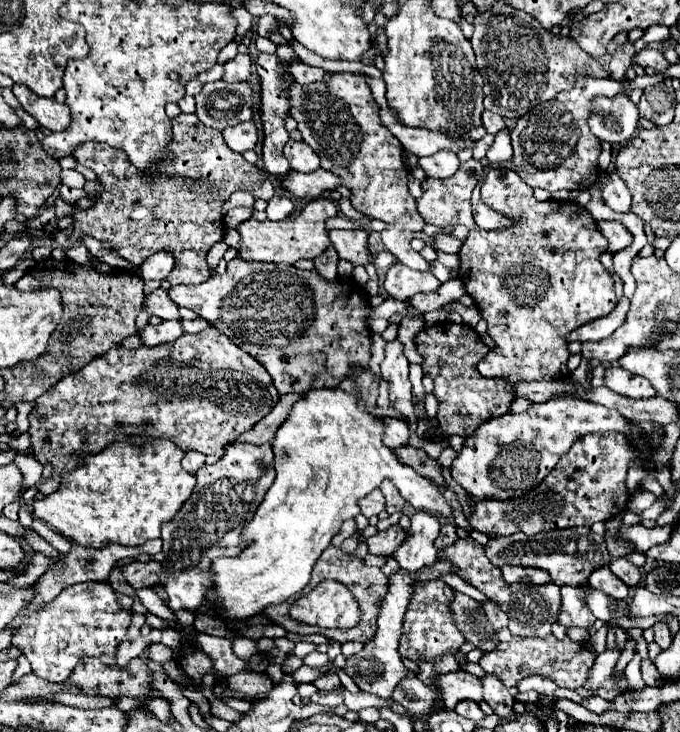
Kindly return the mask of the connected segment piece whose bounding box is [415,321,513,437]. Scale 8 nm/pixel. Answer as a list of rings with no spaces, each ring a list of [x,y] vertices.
[[[451,321],[425,327],[415,335],[415,347],[423,357],[423,373],[435,381],[433,395],[439,401],[437,421],[443,433],[467,437],[487,419],[501,417],[509,411],[513,401],[511,383],[505,379],[487,379],[475,369],[475,363],[487,355],[487,345],[473,327]]]

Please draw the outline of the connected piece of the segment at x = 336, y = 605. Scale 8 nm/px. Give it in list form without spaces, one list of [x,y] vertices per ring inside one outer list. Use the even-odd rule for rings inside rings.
[[[323,581],[311,593],[299,597],[291,613],[295,613],[295,620],[320,628],[351,629],[361,619],[355,597],[337,581]]]

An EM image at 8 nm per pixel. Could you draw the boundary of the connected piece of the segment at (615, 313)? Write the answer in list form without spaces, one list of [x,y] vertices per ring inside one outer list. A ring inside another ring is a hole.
[[[621,297],[617,307],[609,315],[605,315],[603,319],[595,319],[591,323],[585,323],[577,331],[571,331],[567,335],[567,343],[573,343],[573,341],[579,341],[579,343],[581,341],[601,341],[601,339],[609,337],[619,325],[623,325],[627,311],[629,311],[629,301],[625,297]]]

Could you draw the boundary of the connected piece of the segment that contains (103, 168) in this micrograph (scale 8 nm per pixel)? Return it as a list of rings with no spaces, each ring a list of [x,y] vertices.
[[[181,113],[173,121],[175,141],[171,143],[171,165],[155,183],[145,183],[141,173],[129,163],[125,151],[107,143],[83,143],[73,151],[77,163],[89,167],[103,185],[103,193],[95,207],[75,211],[73,225],[67,229],[69,243],[85,235],[97,241],[111,243],[111,249],[131,265],[141,265],[143,259],[157,251],[169,251],[175,257],[177,271],[171,271],[171,285],[203,283],[211,277],[205,261],[209,249],[223,239],[225,225],[221,205],[233,191],[249,191],[255,197],[269,201],[275,193],[269,175],[231,151],[221,131],[205,127],[195,115]]]

